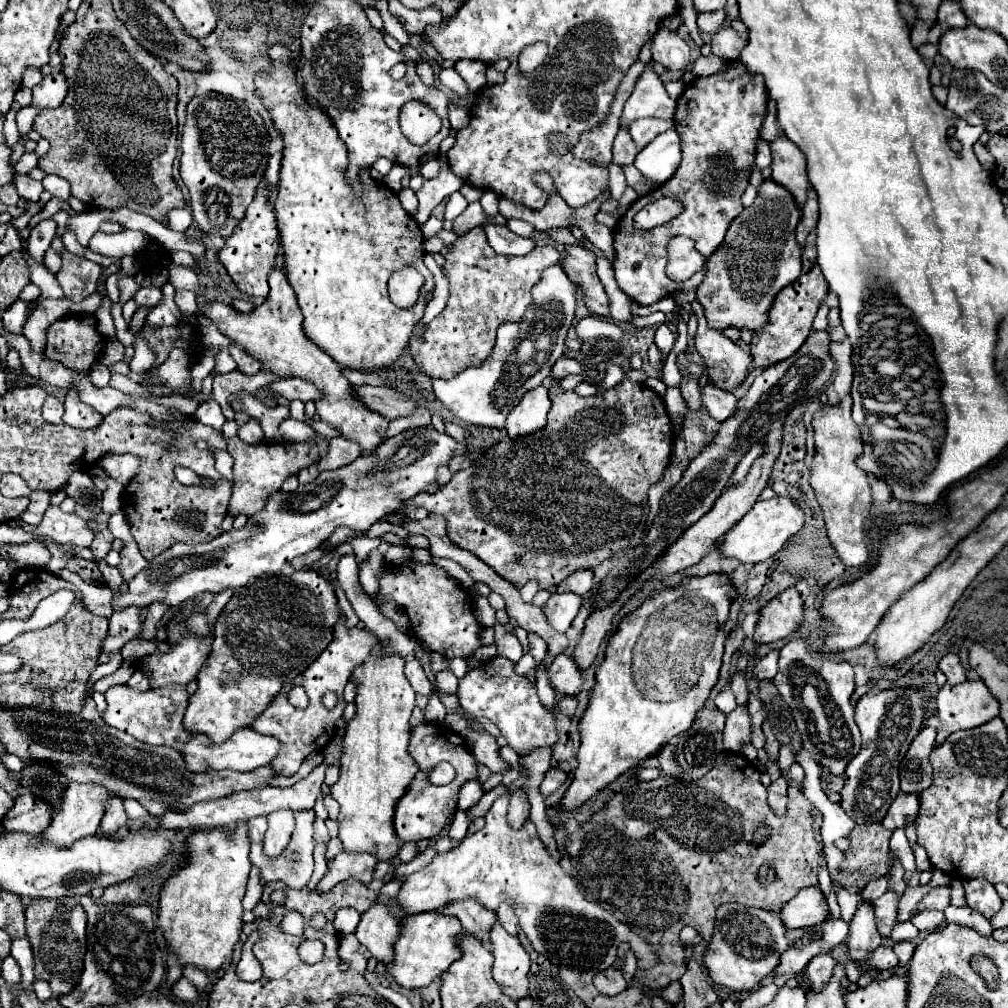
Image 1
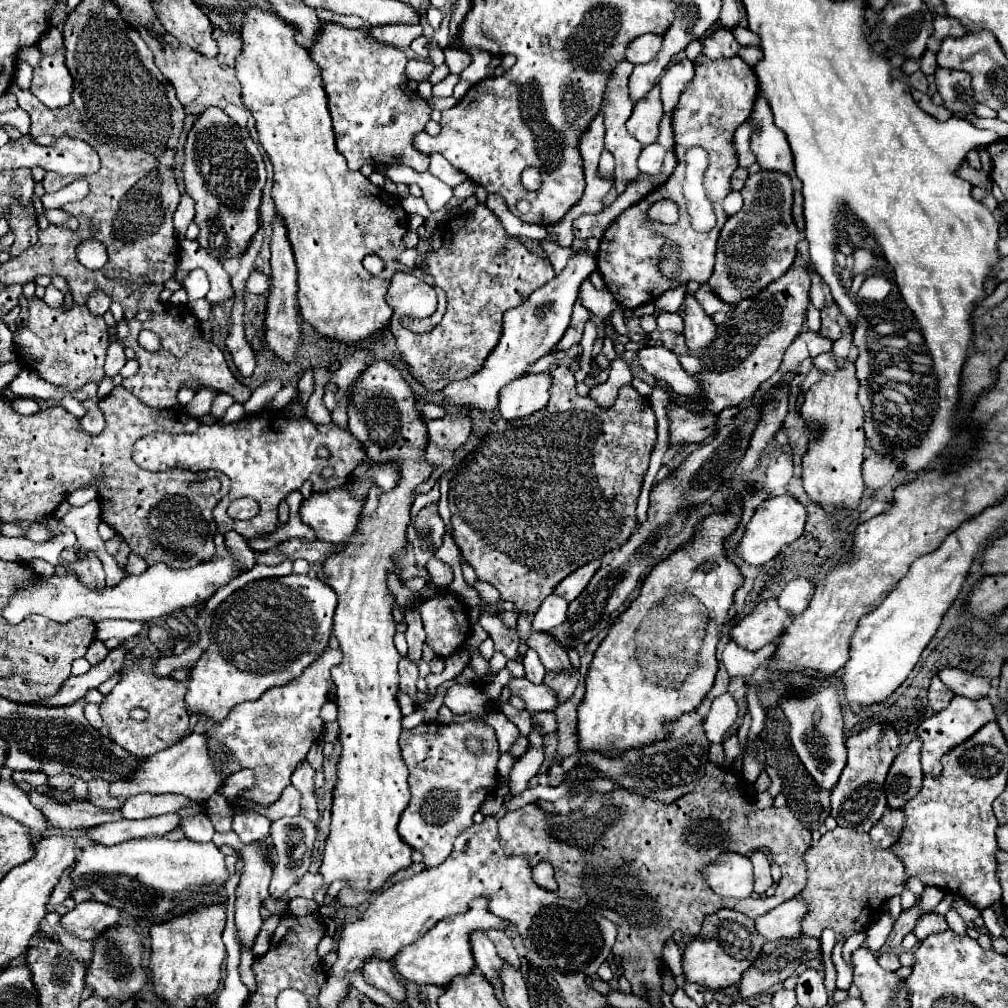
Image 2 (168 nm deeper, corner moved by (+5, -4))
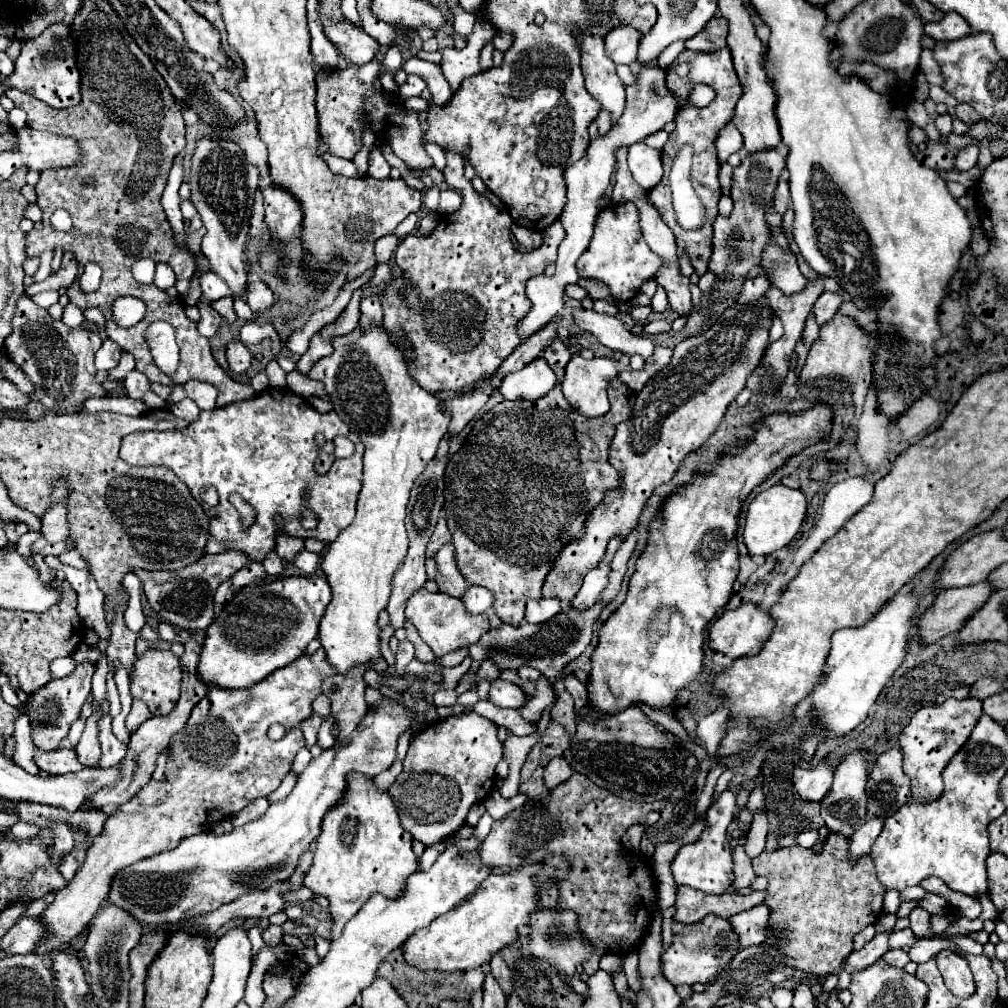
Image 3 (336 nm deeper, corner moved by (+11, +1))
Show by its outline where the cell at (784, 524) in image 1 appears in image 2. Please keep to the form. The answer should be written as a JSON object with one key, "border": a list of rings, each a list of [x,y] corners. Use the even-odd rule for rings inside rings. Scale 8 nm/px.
{"border":[[[789,494],[783,496],[775,496],[775,498],[767,498],[765,502],[761,502],[753,514],[753,518],[749,520],[743,538],[735,544],[735,554],[739,558],[743,558],[747,564],[751,566],[763,566],[769,560],[773,560],[785,546],[789,546],[791,542],[795,542],[805,528],[805,518],[807,512],[805,508]]]}

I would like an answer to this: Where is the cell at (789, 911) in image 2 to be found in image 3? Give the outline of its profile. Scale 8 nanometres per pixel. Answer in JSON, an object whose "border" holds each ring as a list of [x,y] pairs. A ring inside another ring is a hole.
{"border":[[[755,905],[749,911],[729,917],[729,921],[739,937],[741,949],[751,947],[751,945],[761,945],[765,941],[767,919],[769,919],[769,909],[765,905]]]}

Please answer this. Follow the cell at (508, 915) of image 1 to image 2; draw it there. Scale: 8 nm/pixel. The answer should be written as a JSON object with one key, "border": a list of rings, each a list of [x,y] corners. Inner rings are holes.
{"border":[[[489,930],[487,936],[493,940],[493,944],[497,946],[497,954],[501,960],[513,964],[513,966],[519,966],[519,956],[517,956],[517,950],[515,946],[511,944],[511,938],[507,936],[505,930]]]}

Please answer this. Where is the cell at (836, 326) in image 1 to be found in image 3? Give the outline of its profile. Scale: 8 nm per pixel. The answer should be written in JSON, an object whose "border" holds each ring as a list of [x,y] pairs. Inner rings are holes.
{"border":[[[823,291],[821,297],[815,301],[815,307],[813,307],[813,313],[817,317],[817,323],[819,325],[825,325],[825,321],[829,321],[833,317],[833,313],[839,309],[841,303],[843,303],[841,291],[837,291],[837,293]]]}

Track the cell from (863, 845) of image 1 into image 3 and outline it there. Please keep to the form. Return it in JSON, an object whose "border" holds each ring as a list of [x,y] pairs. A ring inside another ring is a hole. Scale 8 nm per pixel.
{"border":[[[829,835],[825,839],[825,849],[821,855],[813,855],[811,849],[805,847],[787,847],[777,849],[773,853],[763,851],[753,859],[755,875],[767,877],[767,897],[765,905],[769,905],[769,933],[765,943],[773,945],[773,949],[781,949],[785,957],[785,965],[807,975],[827,977],[837,975],[841,971],[843,959],[853,951],[853,937],[863,931],[867,925],[873,925],[883,907],[885,887],[875,877],[875,865],[869,855],[861,857],[859,863],[851,865],[847,859],[847,837]]]}

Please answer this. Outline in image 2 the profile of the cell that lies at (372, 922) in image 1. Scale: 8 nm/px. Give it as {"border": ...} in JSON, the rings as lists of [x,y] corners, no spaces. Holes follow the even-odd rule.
{"border":[[[369,958],[365,964],[363,964],[363,970],[361,970],[363,978],[367,980],[367,984],[387,992],[391,998],[403,1002],[405,1000],[405,990],[403,986],[395,980],[395,974],[393,974],[393,964],[383,960],[383,958]]]}

